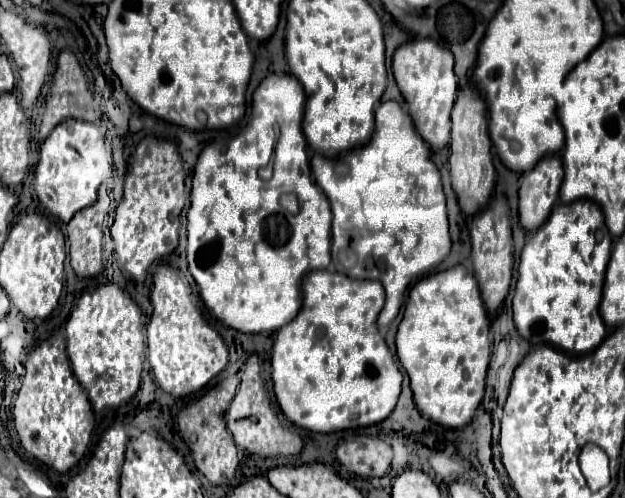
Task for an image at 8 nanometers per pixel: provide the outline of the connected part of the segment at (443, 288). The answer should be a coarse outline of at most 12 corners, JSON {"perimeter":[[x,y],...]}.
{"perimeter":[[464,265],[420,279],[396,335],[424,417],[472,421],[492,355]]}

